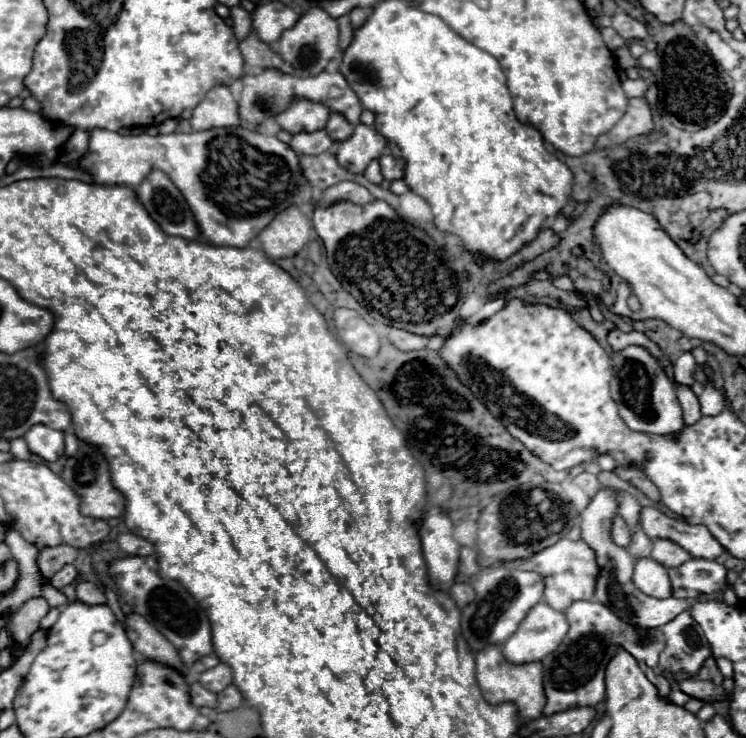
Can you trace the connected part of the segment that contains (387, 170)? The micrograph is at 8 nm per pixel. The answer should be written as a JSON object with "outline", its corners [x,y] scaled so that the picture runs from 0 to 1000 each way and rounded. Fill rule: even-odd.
{"outline":[[[517,209],[517,211],[509,214],[509,225],[512,225],[515,241],[520,241],[520,244],[536,244],[536,241],[542,241],[544,222],[542,222],[539,214],[531,214],[525,209]]]}

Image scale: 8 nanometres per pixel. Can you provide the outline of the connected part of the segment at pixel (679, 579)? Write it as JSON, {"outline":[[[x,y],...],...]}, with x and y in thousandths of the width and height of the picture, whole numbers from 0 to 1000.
{"outline":[[[922,759],[914,767],[895,772],[901,797],[933,799],[938,805],[965,802],[976,794],[976,772],[960,759]]]}

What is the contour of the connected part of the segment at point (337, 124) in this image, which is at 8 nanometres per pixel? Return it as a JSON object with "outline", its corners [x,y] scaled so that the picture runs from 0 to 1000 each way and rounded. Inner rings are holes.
{"outline":[[[442,152],[437,179],[445,184],[445,190],[456,192],[456,190],[464,190],[475,179],[475,171],[466,168],[466,163],[461,163],[461,157],[456,157],[453,152]]]}

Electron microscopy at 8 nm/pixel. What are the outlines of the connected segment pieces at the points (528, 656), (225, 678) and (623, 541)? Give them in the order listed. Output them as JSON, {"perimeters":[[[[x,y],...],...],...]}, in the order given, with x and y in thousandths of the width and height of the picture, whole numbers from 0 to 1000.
{"perimeters":[[[[732,816],[718,818],[694,854],[676,870],[676,889],[684,897],[716,897],[740,886],[761,856],[756,829],[737,824]]],[[[292,900],[290,905],[271,911],[265,921],[282,938],[298,938],[303,930],[311,927],[311,905],[306,905],[306,900]]],[[[826,699],[823,702],[823,713],[820,713],[820,732],[828,737],[828,740],[842,740],[845,732],[847,732],[847,715],[836,707],[836,702]]]]}

